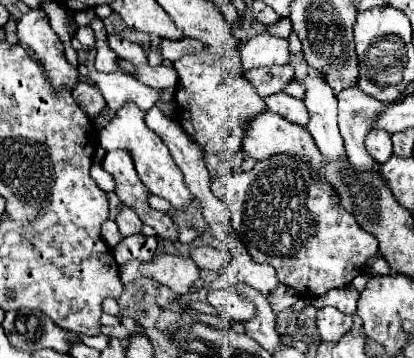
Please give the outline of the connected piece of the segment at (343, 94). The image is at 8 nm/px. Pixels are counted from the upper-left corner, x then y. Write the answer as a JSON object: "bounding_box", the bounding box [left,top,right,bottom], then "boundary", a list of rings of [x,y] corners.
{"bounding_box":[336,86,386,170],"boundary":[[[348,86],[336,94],[338,100],[338,126],[344,138],[344,148],[348,162],[358,170],[378,170],[376,162],[368,156],[364,148],[364,138],[368,134],[368,118],[374,118],[386,106],[368,98],[358,86]]]}

